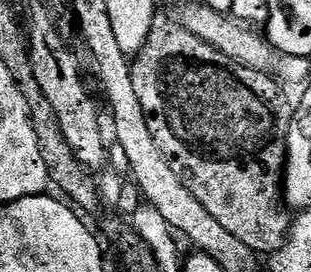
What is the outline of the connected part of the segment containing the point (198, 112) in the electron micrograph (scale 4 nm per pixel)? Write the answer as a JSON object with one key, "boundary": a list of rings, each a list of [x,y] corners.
{"boundary":[[[158,16],[153,20],[150,36],[146,36],[146,44],[142,44],[140,53],[131,59],[131,64],[134,92],[138,96],[138,104],[142,104],[142,112],[146,116],[150,132],[158,144],[166,164],[170,164],[170,168],[174,168],[174,172],[181,174],[182,184],[186,184],[186,188],[190,188],[190,192],[194,192],[194,196],[198,196],[198,204],[202,204],[202,208],[206,208],[206,212],[210,212],[210,216],[214,216],[214,220],[218,220],[218,224],[222,224],[222,228],[226,228],[226,232],[230,232],[230,236],[238,236],[238,240],[242,240],[242,244],[246,244],[246,248],[250,248],[258,256],[275,254],[284,246],[290,229],[289,211],[282,205],[282,163],[286,158],[288,133],[294,117],[293,107],[291,105],[288,107],[283,92],[276,87],[277,79],[275,77],[272,79],[271,73],[255,70],[246,64],[238,64],[238,60],[230,60],[230,56],[222,56],[222,52],[218,52],[218,48],[206,44],[198,36],[194,36],[194,32],[187,30],[183,21],[176,19],[175,22],[174,19],[164,18],[164,16]]]}

